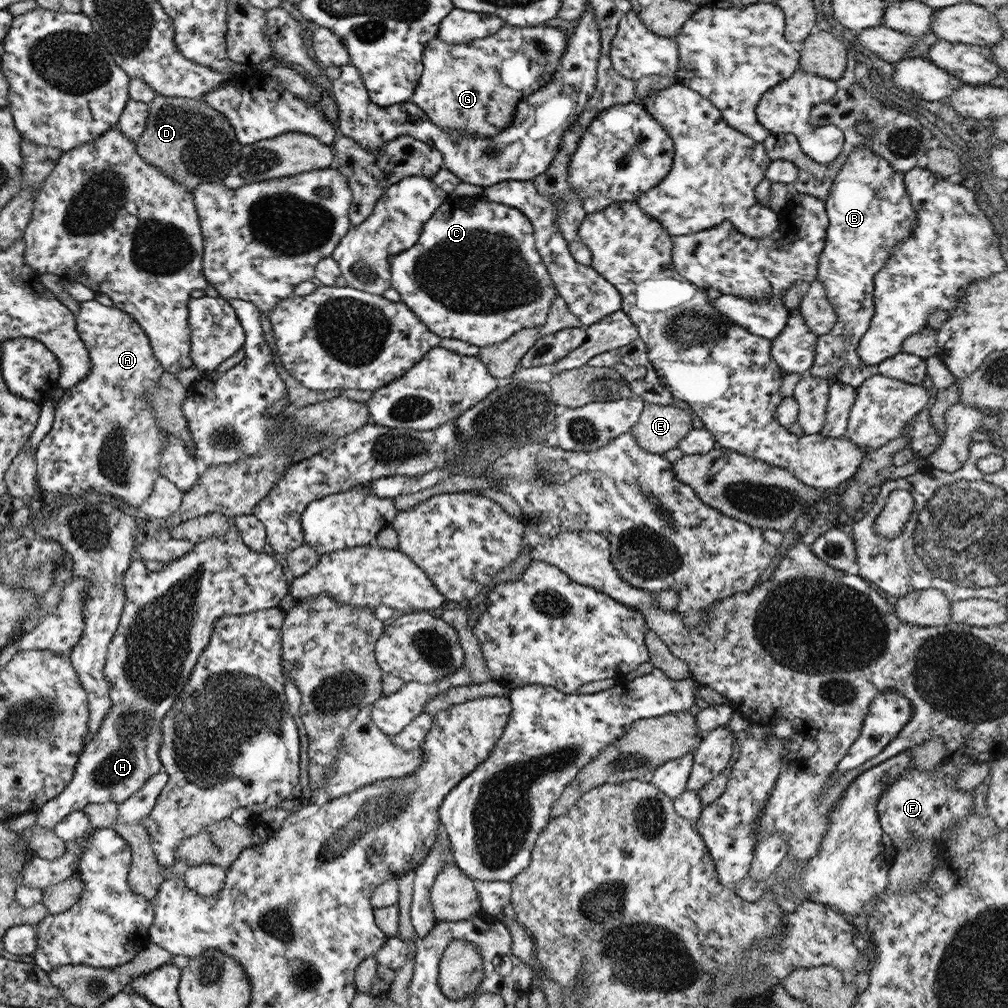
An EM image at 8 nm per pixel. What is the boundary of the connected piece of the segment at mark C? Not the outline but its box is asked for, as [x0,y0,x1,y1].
[391,196,559,347]

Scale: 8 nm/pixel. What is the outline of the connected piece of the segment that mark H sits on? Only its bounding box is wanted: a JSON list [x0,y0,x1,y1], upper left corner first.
[36,518,289,831]

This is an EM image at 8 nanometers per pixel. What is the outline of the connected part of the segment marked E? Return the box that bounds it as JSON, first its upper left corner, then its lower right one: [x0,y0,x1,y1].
[631,403,694,455]

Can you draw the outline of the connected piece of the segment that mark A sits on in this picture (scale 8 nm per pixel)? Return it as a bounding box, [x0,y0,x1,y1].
[35,299,168,512]

